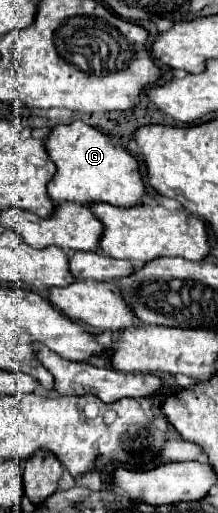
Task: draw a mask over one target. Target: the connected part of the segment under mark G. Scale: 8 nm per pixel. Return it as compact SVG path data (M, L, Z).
M76 119L70 125L52 129L46 141L46 151L58 171L48 183L48 193L56 203L110 203L116 207L136 207L146 195L146 181L140 161L120 145L114 145L108 135Z

